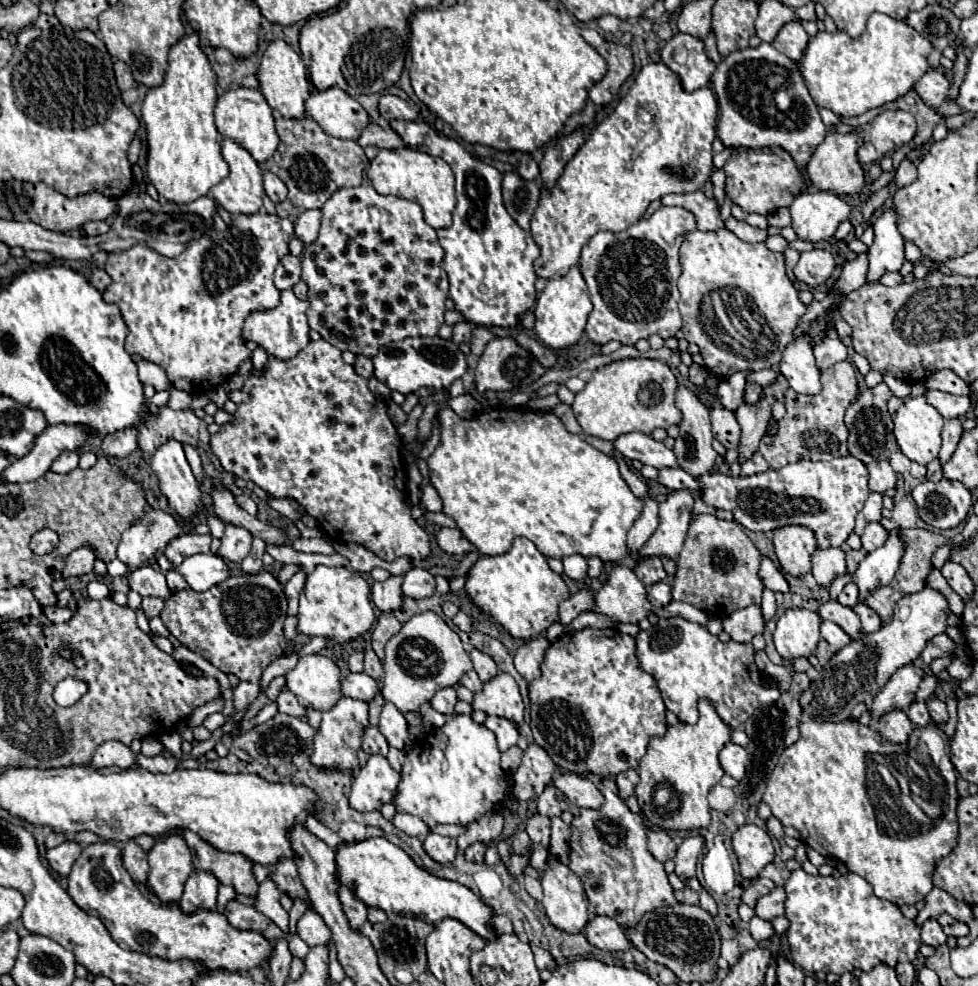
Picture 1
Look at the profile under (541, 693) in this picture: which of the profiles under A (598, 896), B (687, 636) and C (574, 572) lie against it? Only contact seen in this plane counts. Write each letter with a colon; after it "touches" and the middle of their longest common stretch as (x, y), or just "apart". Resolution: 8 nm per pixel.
A: touches (606, 775)
B: touches (649, 673)
C: apart

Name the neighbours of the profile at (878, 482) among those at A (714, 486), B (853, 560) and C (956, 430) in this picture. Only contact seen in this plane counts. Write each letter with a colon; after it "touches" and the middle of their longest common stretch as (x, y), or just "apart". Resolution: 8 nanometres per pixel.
A: touches (868, 477)
B: apart
C: apart

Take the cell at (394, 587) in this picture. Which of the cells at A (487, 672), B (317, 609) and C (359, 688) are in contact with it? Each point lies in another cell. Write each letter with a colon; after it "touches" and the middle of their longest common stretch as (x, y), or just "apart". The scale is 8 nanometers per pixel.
A: apart
B: touches (370, 596)
C: apart

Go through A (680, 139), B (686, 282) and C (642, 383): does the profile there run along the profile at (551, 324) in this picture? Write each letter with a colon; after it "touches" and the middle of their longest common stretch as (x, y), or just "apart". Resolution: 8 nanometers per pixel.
A: touches (564, 275)
B: apart
C: apart

